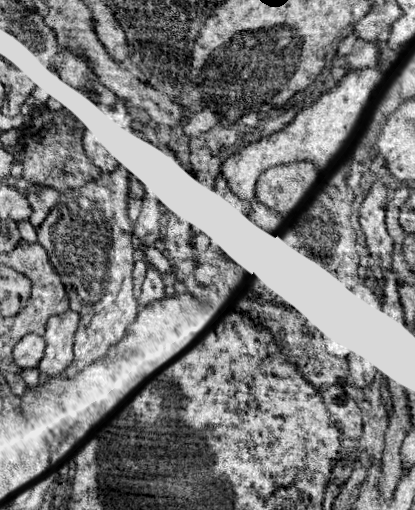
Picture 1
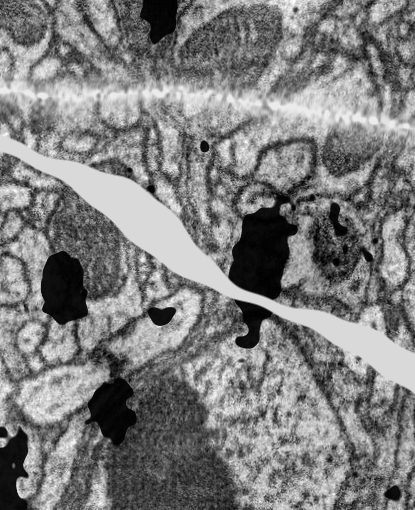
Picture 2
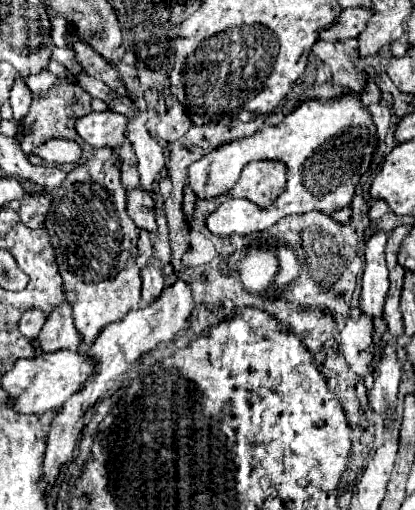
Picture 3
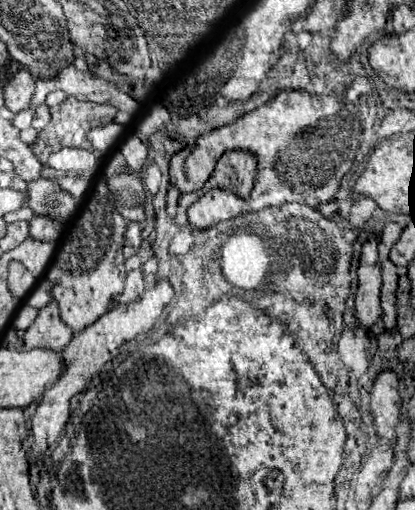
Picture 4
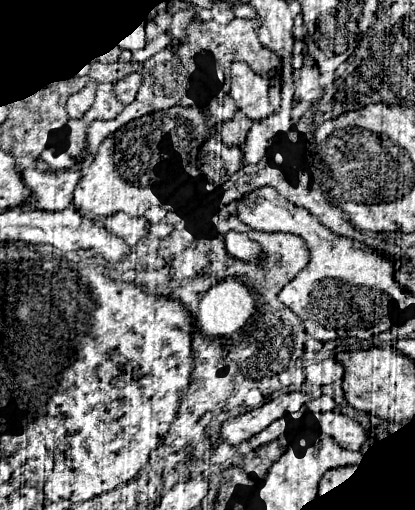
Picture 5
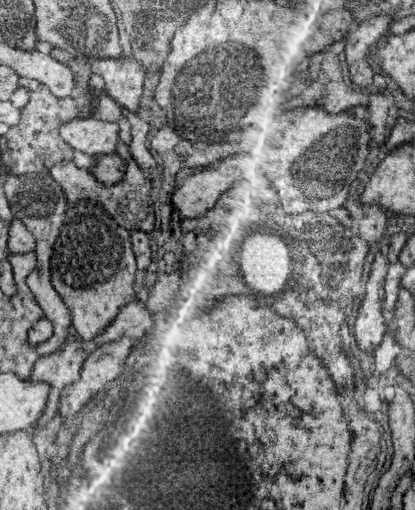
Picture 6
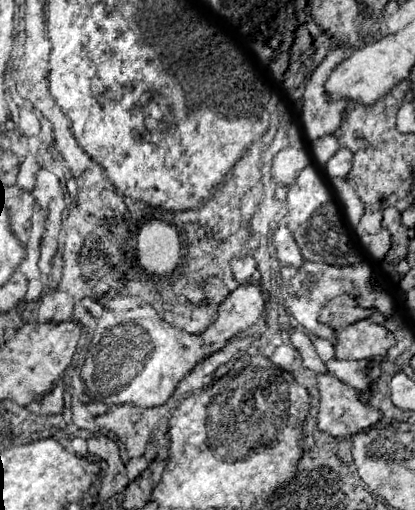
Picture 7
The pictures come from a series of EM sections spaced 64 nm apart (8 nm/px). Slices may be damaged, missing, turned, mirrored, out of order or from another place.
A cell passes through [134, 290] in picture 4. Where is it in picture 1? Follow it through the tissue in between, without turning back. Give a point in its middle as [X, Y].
[152, 288]

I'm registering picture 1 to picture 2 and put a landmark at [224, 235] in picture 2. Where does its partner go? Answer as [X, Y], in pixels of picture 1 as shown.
[203, 280]

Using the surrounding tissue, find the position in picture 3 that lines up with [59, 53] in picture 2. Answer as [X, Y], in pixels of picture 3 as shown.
[61, 67]

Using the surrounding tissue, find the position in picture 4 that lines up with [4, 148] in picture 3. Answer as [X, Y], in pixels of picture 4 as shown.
[20, 158]

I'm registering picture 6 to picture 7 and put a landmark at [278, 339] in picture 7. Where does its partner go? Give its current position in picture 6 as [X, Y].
[164, 160]

